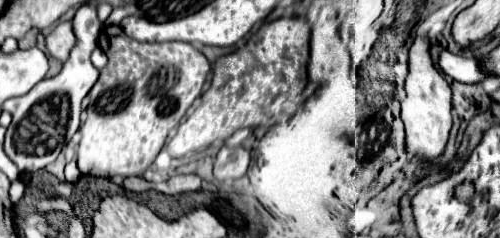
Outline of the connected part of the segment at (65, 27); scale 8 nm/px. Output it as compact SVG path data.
M65 21L59 23L53 33L47 37L47 49L53 57L65 61L71 53L71 47L75 45L75 31L73 31L73 23Z

